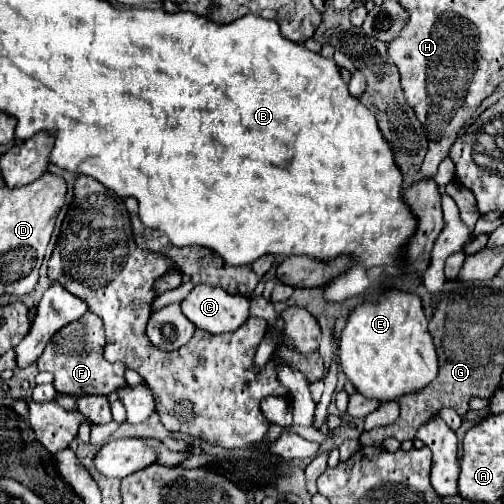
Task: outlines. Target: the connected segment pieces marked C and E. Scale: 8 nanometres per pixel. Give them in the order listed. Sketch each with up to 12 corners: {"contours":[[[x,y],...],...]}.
{"contours":[[[196,285],[184,315],[212,335],[234,333],[250,317],[248,297]],[[414,293],[358,305],[340,369],[380,403],[438,377]]]}

